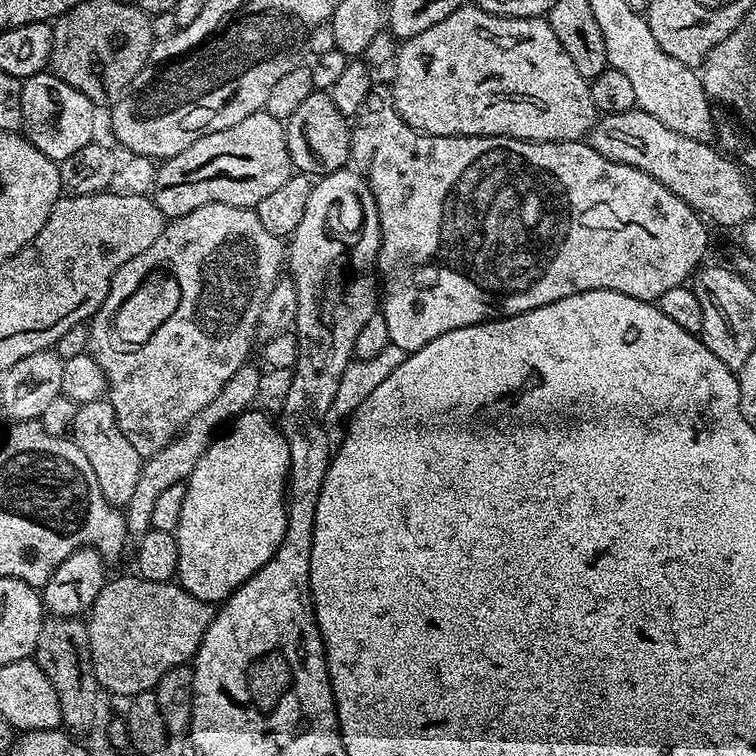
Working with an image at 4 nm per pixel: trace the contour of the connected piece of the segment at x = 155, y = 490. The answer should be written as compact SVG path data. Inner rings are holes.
M249 362L238 366L237 372L230 377L230 382L226 382L226 386L218 390L218 398L214 398L214 402L210 402L206 410L197 414L172 443L167 444L161 452L155 452L153 456L147 457L141 463L138 482L122 508L129 537L139 538L147 534L154 518L154 501L169 486L185 483L194 470L194 466L198 466L198 458L206 454L206 450L216 441L216 437L221 435L232 421L237 420L241 414L249 411L255 405L252 403L255 402L256 395L260 392L260 372L254 364Z

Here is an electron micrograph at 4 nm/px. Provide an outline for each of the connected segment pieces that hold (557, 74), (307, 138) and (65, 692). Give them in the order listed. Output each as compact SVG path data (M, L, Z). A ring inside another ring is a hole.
M474 2L461 3L460 8L454 10L454 14L446 14L442 22L434 22L430 30L422 30L422 34L414 34L414 38L403 41L396 53L395 68L396 77L390 80L392 104L411 128L424 132L427 136L509 136L515 140L566 142L567 140L584 140L598 119L590 81L582 78L582 74L578 74L574 62L570 59L570 54L562 50L562 42L558 42L554 30L544 16L499 16L482 10Z
M313 90L310 98L305 98L302 106L294 110L294 114L286 121L286 142L293 169L312 178L337 172L349 163L348 155L354 152L349 117L344 116L338 106L334 106L331 95L324 90Z
M49 615L42 626L42 634L38 634L34 659L38 666L42 666L46 678L50 678L54 691L58 694L63 727L72 734L91 733L102 689L94 674L94 662L90 658L87 623L74 616Z

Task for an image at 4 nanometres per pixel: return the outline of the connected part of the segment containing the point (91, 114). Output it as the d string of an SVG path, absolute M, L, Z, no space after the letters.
M51 70L34 74L22 83L23 135L51 160L62 161L87 144L93 143L96 112L97 105L92 104L86 94L62 82L62 78L55 76Z

